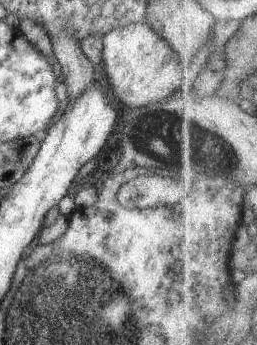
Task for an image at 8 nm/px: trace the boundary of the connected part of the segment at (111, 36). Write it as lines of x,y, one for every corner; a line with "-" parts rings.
132,23
109,31
103,37
103,46
102,62
108,87
112,89
114,97
130,109
156,105
179,91
192,91
194,88
198,65
192,59
189,62
178,59
174,49
147,23

